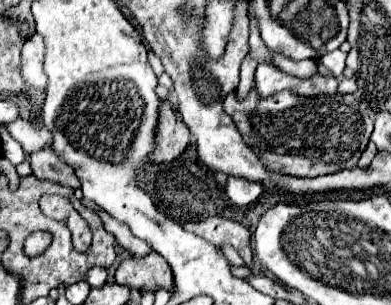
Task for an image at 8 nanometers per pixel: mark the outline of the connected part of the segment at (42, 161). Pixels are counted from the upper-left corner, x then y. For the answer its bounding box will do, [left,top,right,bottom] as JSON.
[30,150,80,188]

